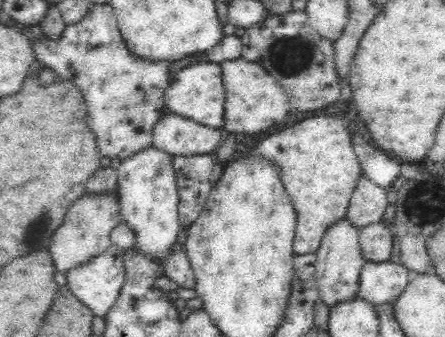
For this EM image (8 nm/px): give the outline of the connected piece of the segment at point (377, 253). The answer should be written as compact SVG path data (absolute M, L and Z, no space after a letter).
M384 221L365 224L359 228L358 239L362 248L363 256L367 261L389 261L393 239Z

